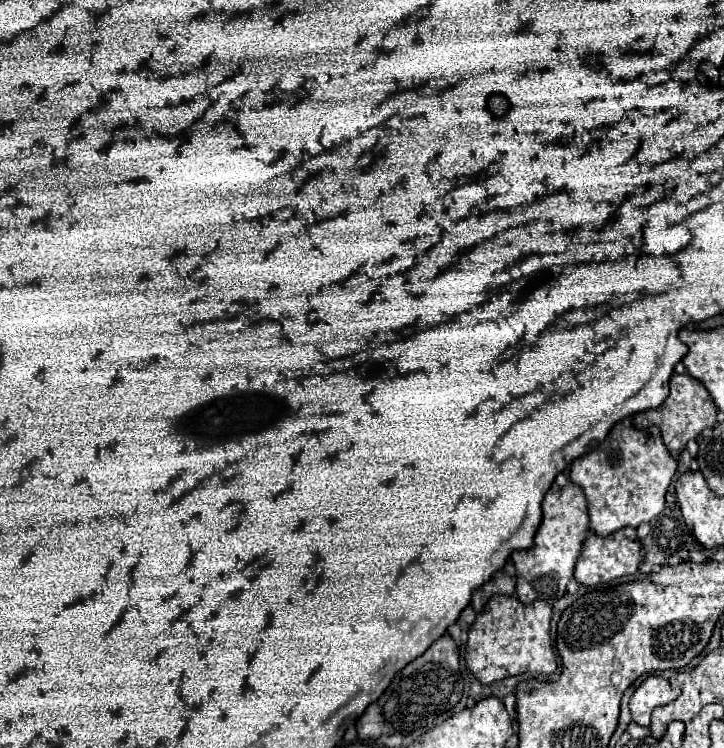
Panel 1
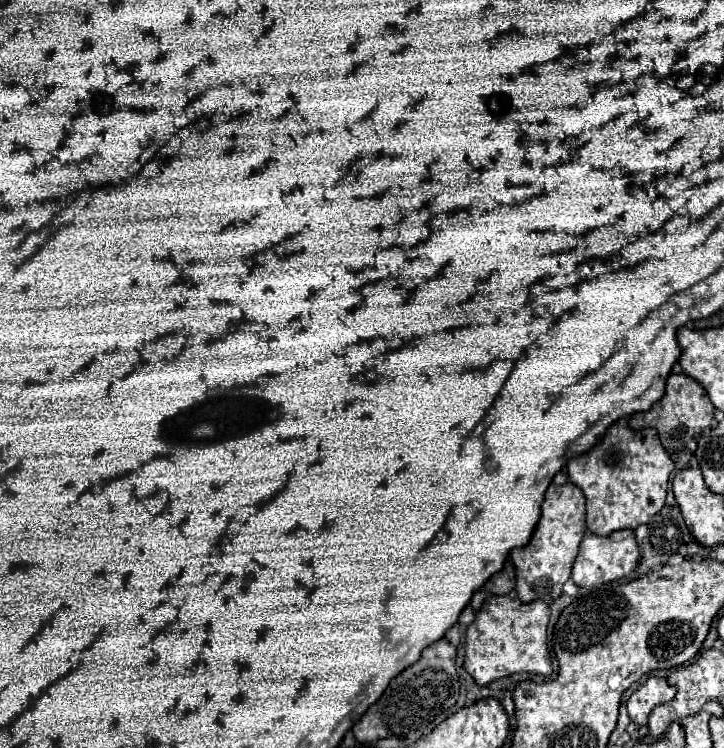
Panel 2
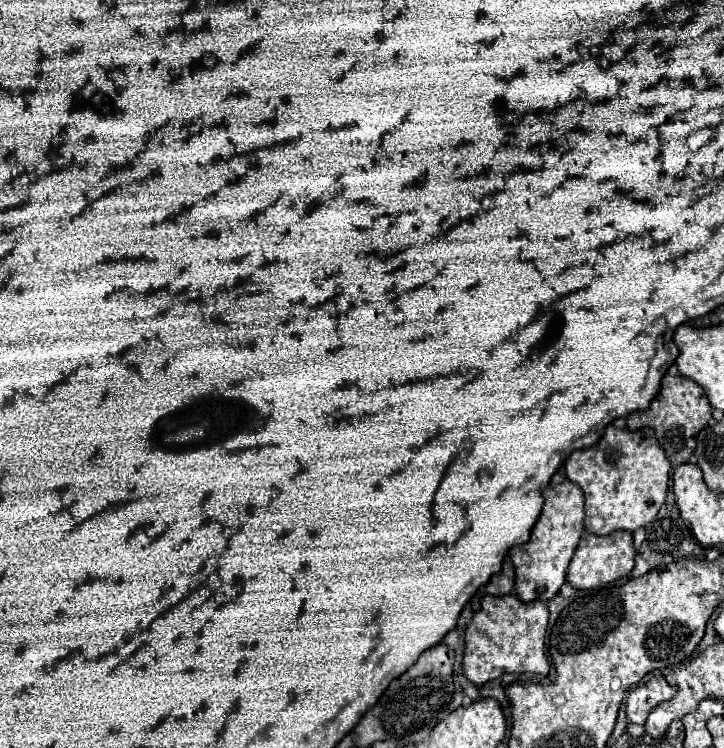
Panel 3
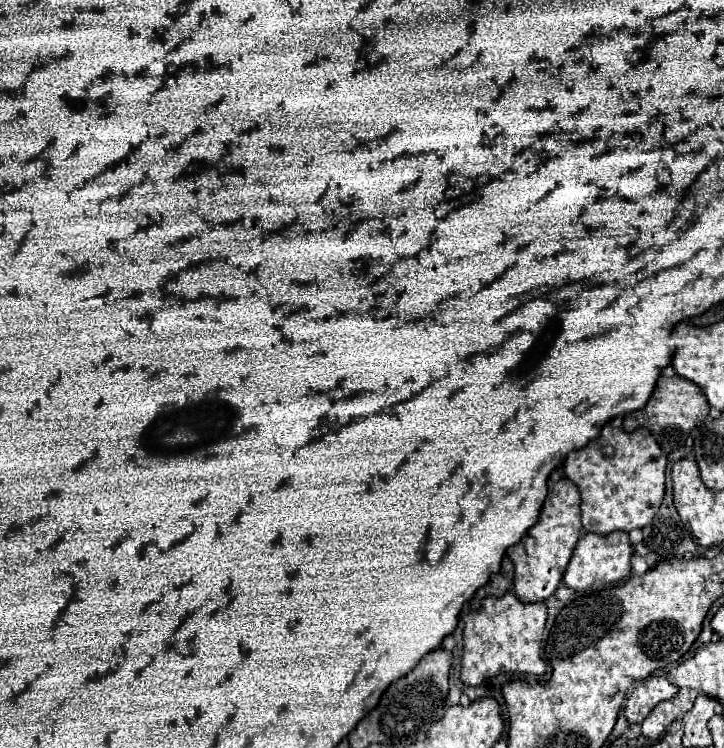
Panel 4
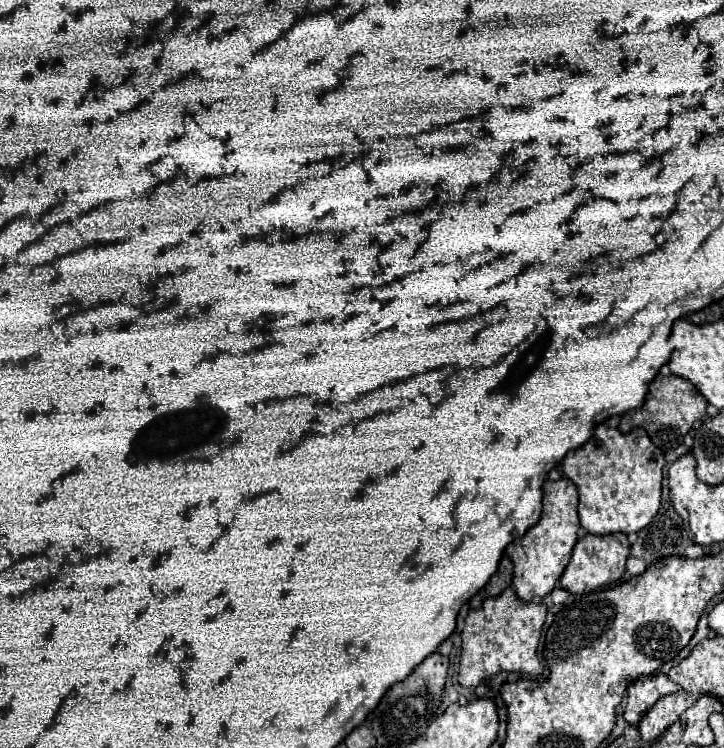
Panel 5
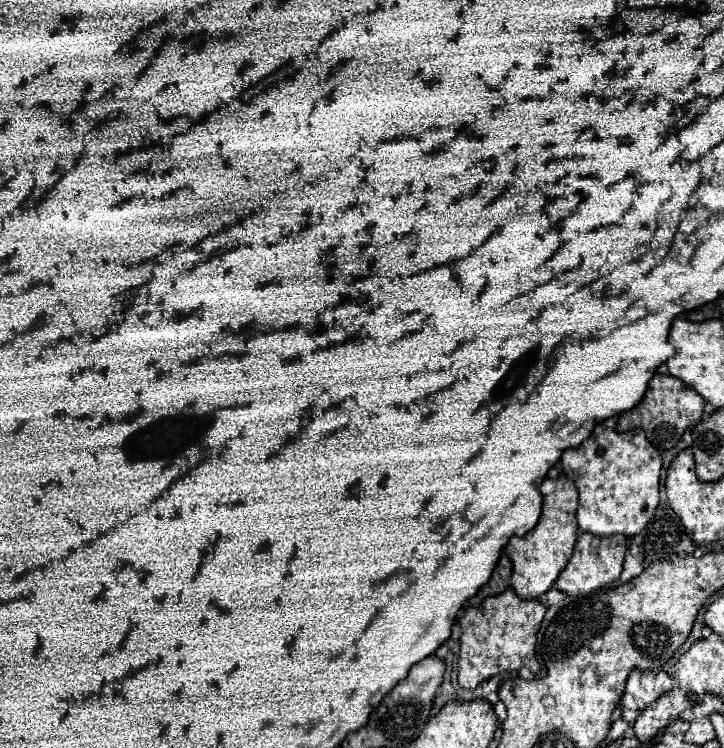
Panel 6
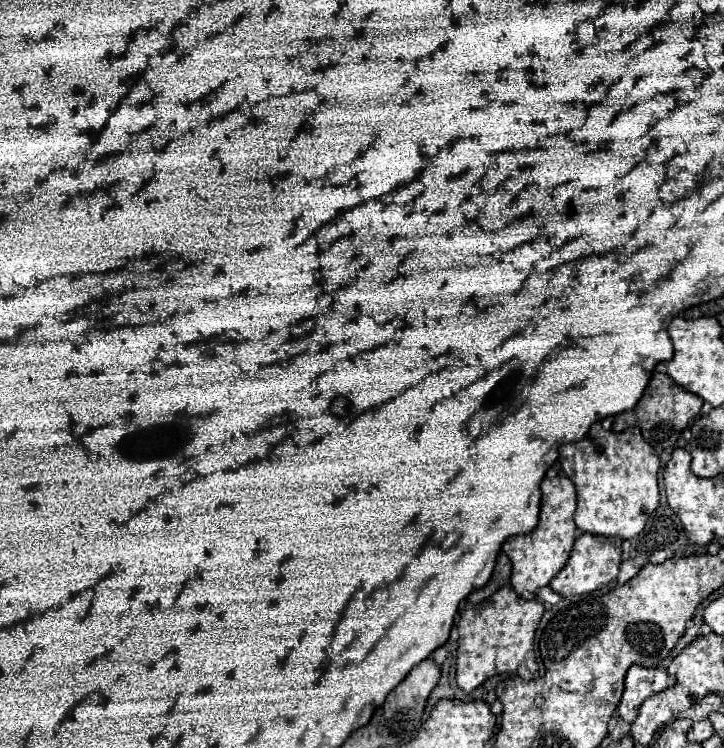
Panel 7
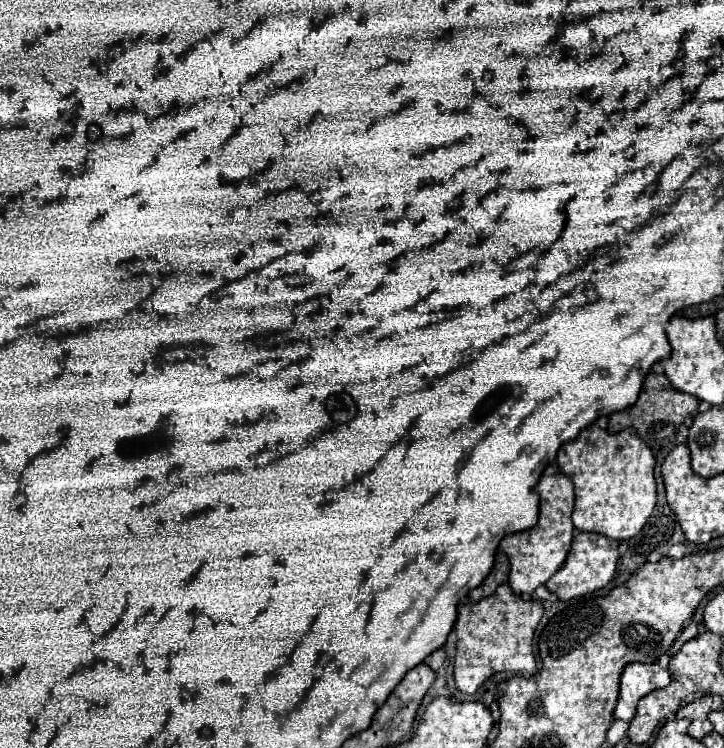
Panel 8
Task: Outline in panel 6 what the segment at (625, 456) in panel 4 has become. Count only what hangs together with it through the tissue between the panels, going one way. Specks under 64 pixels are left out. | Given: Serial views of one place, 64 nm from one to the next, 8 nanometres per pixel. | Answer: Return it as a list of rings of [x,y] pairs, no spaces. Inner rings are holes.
[[[598,424],[578,448],[568,448],[560,462],[564,474],[578,488],[580,502],[576,518],[584,532],[596,536],[634,536],[640,534],[654,516],[654,510],[660,502],[658,480],[662,458],[660,452],[646,440],[642,428],[614,432]]]

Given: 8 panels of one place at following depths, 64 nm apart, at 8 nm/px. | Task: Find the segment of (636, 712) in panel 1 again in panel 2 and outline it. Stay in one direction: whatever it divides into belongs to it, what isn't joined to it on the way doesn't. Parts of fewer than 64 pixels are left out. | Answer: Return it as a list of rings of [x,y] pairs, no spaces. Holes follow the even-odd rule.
[[[650,676],[626,702],[630,720],[634,724],[640,724],[640,726],[646,724],[648,714],[652,712],[652,708],[672,700],[674,694],[676,694],[676,688],[672,688],[664,678]]]

